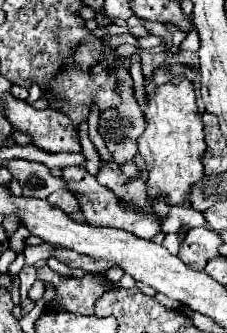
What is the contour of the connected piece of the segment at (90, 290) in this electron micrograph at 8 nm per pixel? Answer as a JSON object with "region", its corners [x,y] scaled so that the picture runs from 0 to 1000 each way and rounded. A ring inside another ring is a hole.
{"region":[[[189,799],[163,811],[163,835],[251,865],[242,895],[216,913],[225,931],[260,931],[260,919],[278,919],[304,925],[304,937],[401,949],[419,907],[463,877],[463,865],[436,853],[436,835],[410,823],[374,823],[366,835],[260,829],[225,805]]]}

